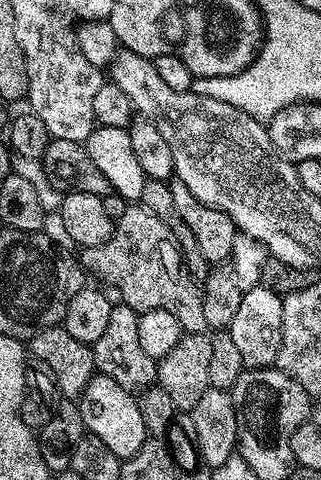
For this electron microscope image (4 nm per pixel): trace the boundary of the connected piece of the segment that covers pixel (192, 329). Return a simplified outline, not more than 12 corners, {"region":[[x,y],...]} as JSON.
{"region":[[129,204],[79,261],[138,312],[209,330],[171,228]]}

